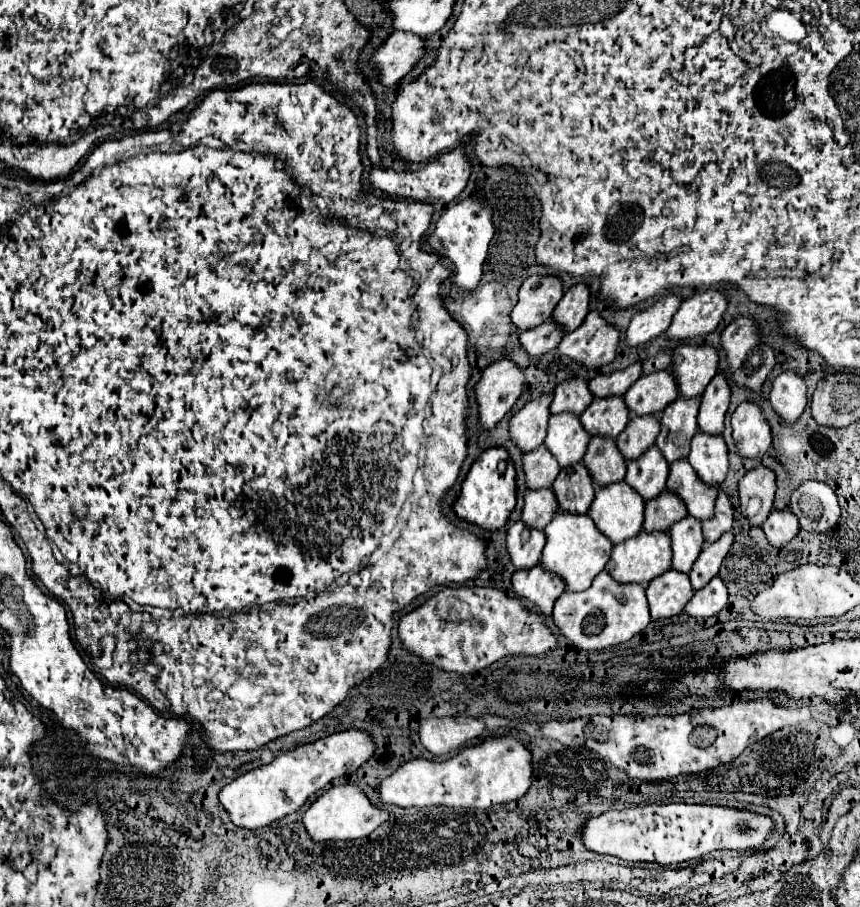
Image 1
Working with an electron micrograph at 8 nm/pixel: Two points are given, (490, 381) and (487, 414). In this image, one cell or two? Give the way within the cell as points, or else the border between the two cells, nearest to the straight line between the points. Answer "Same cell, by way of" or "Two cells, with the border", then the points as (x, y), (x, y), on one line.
Same cell, by way of (492, 397)

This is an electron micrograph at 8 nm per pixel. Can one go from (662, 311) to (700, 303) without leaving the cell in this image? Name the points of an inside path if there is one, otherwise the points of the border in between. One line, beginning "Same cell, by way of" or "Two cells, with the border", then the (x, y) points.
Two cells, with the border (663, 335), (672, 324), (672, 319), (680, 308), (681, 300)

